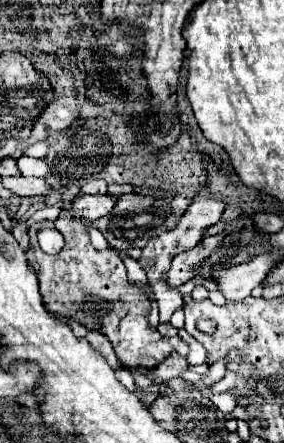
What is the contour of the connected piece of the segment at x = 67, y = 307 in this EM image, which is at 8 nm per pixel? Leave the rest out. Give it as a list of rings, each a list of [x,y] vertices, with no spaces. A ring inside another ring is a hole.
[[[60,213],[60,217],[52,221],[36,223],[28,229],[30,235],[30,247],[26,251],[28,263],[38,275],[40,281],[40,293],[44,303],[52,313],[58,317],[74,317],[88,329],[102,331],[114,351],[116,357],[124,365],[144,365],[144,367],[156,367],[160,365],[174,349],[180,357],[186,357],[190,347],[180,337],[164,337],[158,333],[156,327],[148,323],[150,313],[150,301],[144,293],[144,289],[136,283],[128,281],[126,267],[120,259],[118,251],[96,251],[90,245],[88,231],[80,221],[74,221],[68,213]],[[38,227],[54,227],[64,235],[64,247],[58,255],[46,255],[36,241]]]

